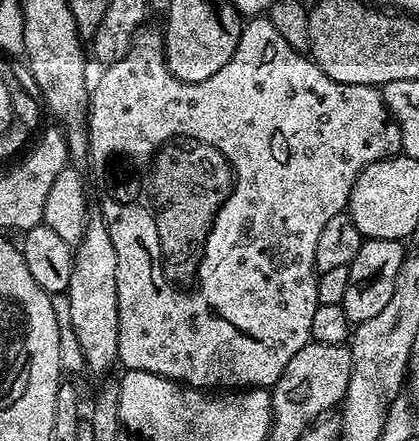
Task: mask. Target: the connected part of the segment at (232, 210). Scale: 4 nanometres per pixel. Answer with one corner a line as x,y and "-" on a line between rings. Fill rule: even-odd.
252,18
247,21
240,29
240,37
238,38
238,46
234,50
234,54
230,58
230,62
226,62
226,66
222,66
222,70
218,70
218,74
210,74
210,78
206,78
206,82
182,82
178,78
174,78
168,69
168,63
164,57
164,34
159,27
148,28
149,26
141,26
137,30
136,35
132,38
130,50
126,50
126,54
122,54
122,58
118,58
118,62
107,65
103,69
104,72
100,77
95,77
94,83
90,88
88,97
88,119
86,127
88,129
88,160
92,168
96,172
104,172
107,168
112,168
115,164
133,164
136,167
136,184
104,184
100,188
100,208
99,215
104,217
106,226
110,230
110,242
114,242
114,254
118,254
118,354
117,361
129,372
134,370
146,370
150,374
158,374
162,378
170,378
176,380
180,384
187,384
189,388
198,388
201,390
243,390
246,388
266,388
271,389
278,382
278,378
282,378
282,374
286,370
286,366
290,363
290,358
294,358
294,354
298,354
298,350
302,350
302,346
306,346
312,340
312,327
314,326
314,310
321,303
318,298
318,286
316,285
316,255
318,254
318,237
322,235
322,229
325,228
326,222
330,222
330,218
334,218
334,214
345,211
348,207
348,199
354,190
354,182
358,182
358,174
362,174
362,170
366,170
366,166
370,166
374,162
384,160
388,156
401,155
400,146
400,127
393,120
388,112
388,107
384,101
384,93
379,87
370,84
343,84
342,82
334,82
334,78
330,78
323,72
320,67
312,61
311,55
294,50
294,46
290,46
290,42
286,42
286,38
282,38
282,34
278,34
278,30
274,30
274,26
267,18

